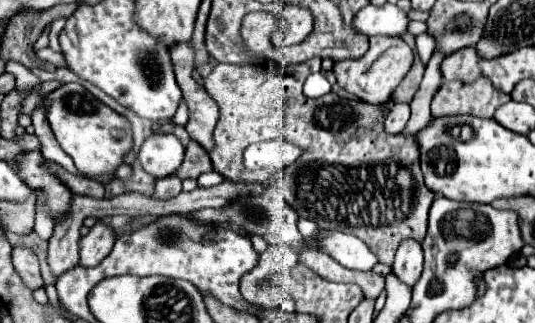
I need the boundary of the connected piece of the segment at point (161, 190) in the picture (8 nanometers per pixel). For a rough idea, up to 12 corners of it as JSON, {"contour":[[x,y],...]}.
{"contour":[[176,173],[156,179],[154,197],[176,197],[182,179]]}

